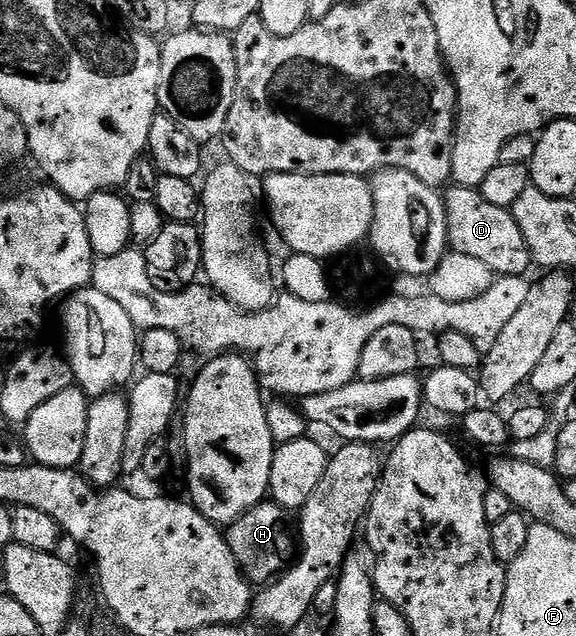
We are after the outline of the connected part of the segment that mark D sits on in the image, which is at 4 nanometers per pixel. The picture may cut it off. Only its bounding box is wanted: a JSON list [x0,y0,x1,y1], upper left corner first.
[443,184,531,277]

